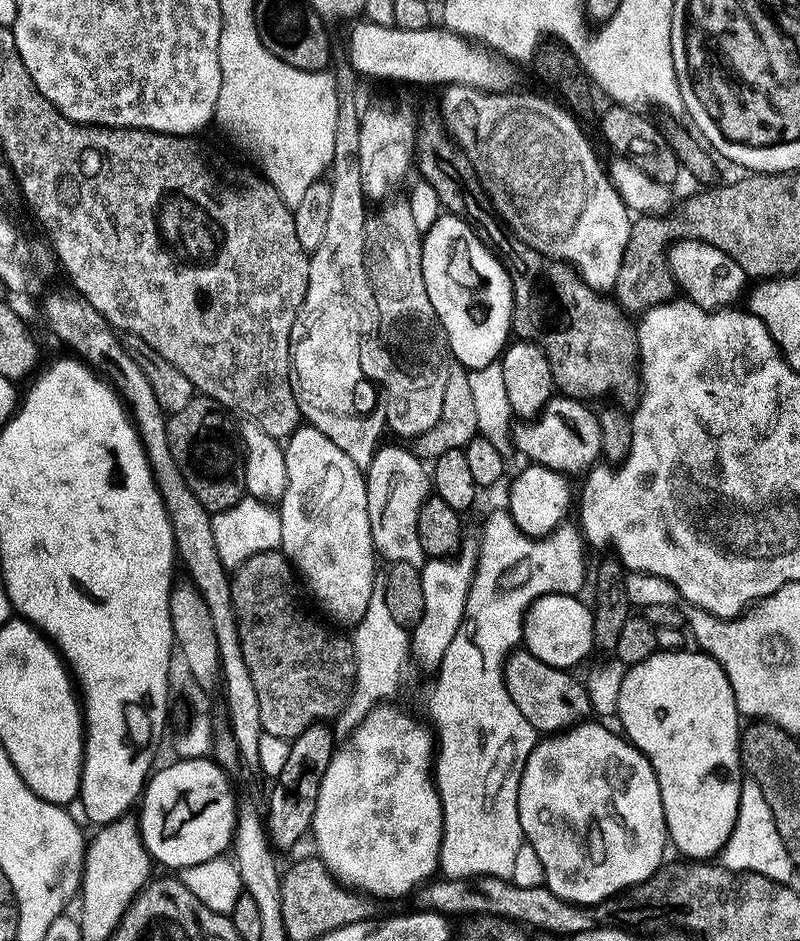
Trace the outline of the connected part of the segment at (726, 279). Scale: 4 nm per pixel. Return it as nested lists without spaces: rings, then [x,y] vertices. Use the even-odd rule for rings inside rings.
[[[702,240],[673,243],[668,251],[668,266],[683,295],[708,311],[723,311],[737,305],[734,303],[743,299],[748,288],[745,271],[724,251]]]

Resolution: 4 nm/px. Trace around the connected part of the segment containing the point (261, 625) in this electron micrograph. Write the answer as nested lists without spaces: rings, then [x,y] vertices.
[[[280,550],[263,552],[235,569],[231,582],[236,615],[240,622],[242,658],[246,658],[250,678],[254,678],[254,690],[258,690],[264,735],[293,742],[315,724],[332,722],[335,716],[337,719],[356,689],[356,647],[347,635],[344,637],[336,632],[327,632],[308,613],[307,606],[300,601],[301,585],[291,560]]]

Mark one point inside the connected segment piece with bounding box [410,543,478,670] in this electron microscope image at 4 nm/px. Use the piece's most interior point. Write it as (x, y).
(447, 582)

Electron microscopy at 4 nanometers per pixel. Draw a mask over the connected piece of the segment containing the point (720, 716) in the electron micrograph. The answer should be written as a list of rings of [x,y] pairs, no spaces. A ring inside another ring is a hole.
[[[661,650],[657,652],[654,658],[650,658],[638,666],[627,669],[624,674],[624,681],[622,682],[622,690],[620,691],[618,721],[620,720],[621,726],[619,725],[619,727],[622,729],[628,743],[636,745],[636,749],[648,759],[650,766],[654,766],[654,774],[658,774],[658,786],[662,790],[662,806],[664,807],[666,822],[668,823],[668,835],[670,837],[671,847],[673,849],[677,848],[684,855],[681,857],[687,858],[689,861],[708,862],[723,853],[728,840],[734,834],[736,823],[738,822],[738,814],[742,806],[742,790],[744,789],[746,779],[744,766],[740,762],[742,717],[736,705],[734,690],[730,686],[730,678],[726,674],[726,670],[722,670],[722,666],[714,657],[708,655],[708,653],[699,650],[688,651]]]

